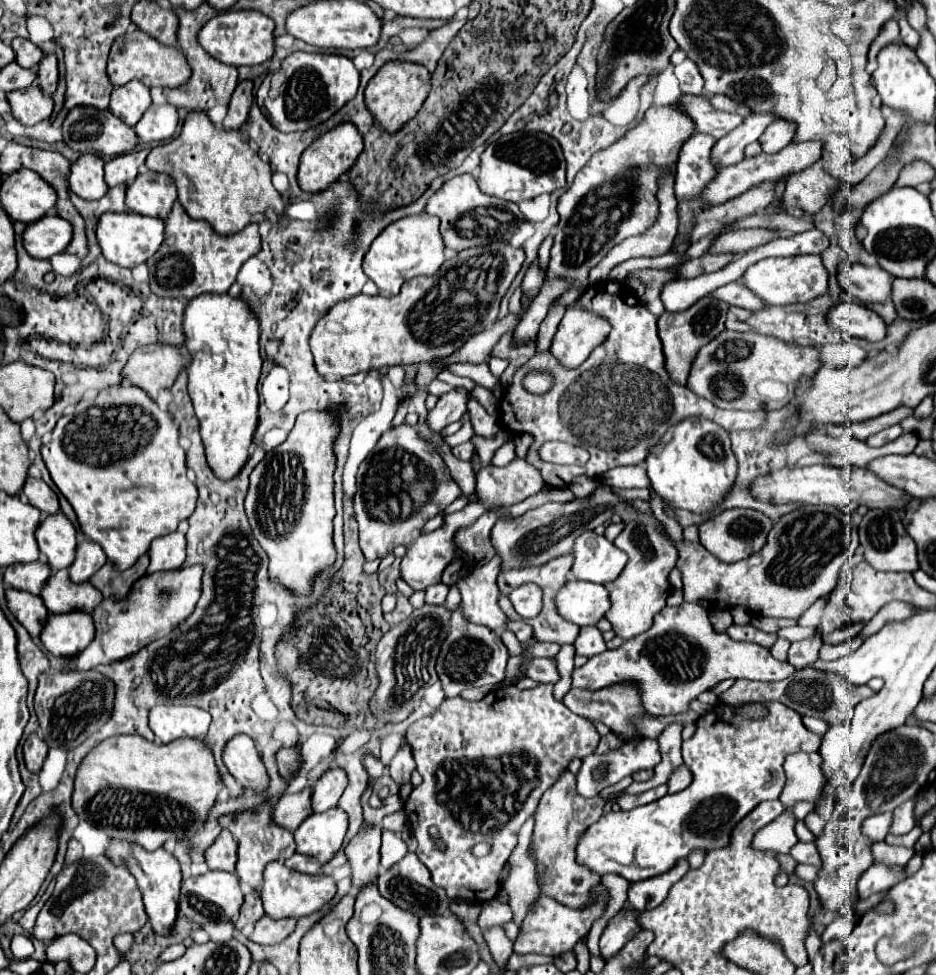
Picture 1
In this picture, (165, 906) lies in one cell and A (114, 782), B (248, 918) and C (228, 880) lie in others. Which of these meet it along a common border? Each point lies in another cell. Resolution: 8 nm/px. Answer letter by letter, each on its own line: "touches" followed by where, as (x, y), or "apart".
A: touches (137, 844)
B: apart
C: touches (179, 897)

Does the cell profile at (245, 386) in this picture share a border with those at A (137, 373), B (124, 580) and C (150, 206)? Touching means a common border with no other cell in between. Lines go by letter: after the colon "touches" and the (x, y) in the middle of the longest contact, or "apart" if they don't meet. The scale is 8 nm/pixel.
A: touches (190, 355)
B: apart
C: apart

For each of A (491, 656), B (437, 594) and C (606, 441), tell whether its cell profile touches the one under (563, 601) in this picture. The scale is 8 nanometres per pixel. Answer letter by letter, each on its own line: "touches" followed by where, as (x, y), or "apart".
A: apart
B: apart
C: apart

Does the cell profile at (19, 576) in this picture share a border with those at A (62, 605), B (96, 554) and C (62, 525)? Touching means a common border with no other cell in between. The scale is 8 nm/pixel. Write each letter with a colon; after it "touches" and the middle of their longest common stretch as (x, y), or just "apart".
A: touches (45, 583)
B: apart
C: touches (47, 563)

